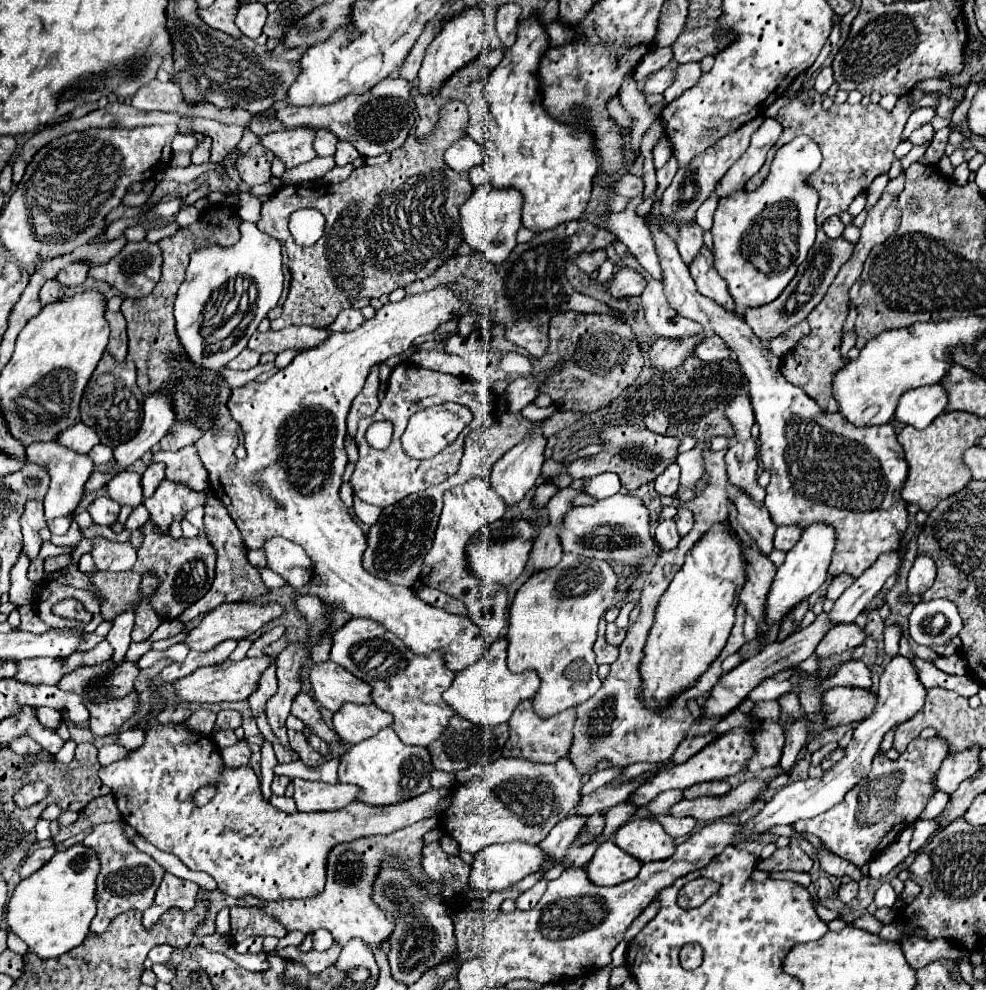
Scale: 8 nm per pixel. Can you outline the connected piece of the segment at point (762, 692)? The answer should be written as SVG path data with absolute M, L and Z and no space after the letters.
M762 682L756 687L756 691L750 693L754 703L766 700L776 700L784 692L792 690L792 682Z

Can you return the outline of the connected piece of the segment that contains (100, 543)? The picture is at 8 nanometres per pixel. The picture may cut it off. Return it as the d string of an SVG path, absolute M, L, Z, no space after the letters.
M94 536L90 538L92 542L92 558L98 570L110 570L110 572L120 572L120 570L130 570L136 562L136 550L132 548L130 542L114 542L104 536Z

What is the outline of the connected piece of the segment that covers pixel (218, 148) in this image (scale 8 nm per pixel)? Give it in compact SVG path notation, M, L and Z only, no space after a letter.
M188 118L188 122L192 122L192 128L196 132L204 132L204 134L212 136L212 140L214 140L212 156L210 156L212 164L218 164L220 160L224 160L224 156L232 148L236 148L242 138L240 126L226 126L216 120L206 120L206 118Z

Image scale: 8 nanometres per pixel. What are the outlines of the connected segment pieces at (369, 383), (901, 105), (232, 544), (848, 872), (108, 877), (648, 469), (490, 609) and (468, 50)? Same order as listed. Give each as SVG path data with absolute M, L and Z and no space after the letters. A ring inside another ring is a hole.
M372 370L368 374L368 378L366 378L366 384L364 384L362 392L352 400L352 406L350 406L350 412L348 412L348 434L350 436L356 434L356 426L358 426L360 418L366 418L366 416L376 412L376 408L380 404L378 398L376 398L378 386L380 386L378 372Z
M804 88L796 100L792 100L788 106L784 106L776 120L784 126L784 132L780 134L778 142L768 150L766 162L760 168L758 174L754 174L754 178L746 184L748 190L754 190L762 184L762 180L768 176L768 168L770 162L776 154L776 150L780 146L784 146L786 142L790 142L792 138L806 134L810 136L822 150L822 164L820 168L812 174L812 186L816 188L816 192L820 194L820 202L818 202L818 212L816 212L816 222L822 224L826 218L844 212L850 202L864 190L868 190L868 186L872 184L872 180L878 174L886 174L894 162L894 150L896 146L902 142L902 130L906 126L906 120L910 117L914 109L927 106L936 108L938 102L944 98L946 94L942 92L926 92L918 102L912 102L910 94L900 96L896 106L892 110L884 110L878 104L840 104L840 106L832 106L830 110L822 108L822 98L814 88ZM812 100L812 104L808 106L806 102Z
M210 496L208 502L206 502L206 508L204 508L204 524L206 524L206 538L212 542L212 546L216 548L218 552L218 560L216 560L215 579L210 592L196 604L192 604L182 616L180 620L182 622L188 622L192 618L196 618L198 614L206 614L210 610L214 610L218 604L222 602L238 602L238 600L254 600L256 596L264 594L266 592L266 586L262 584L260 576L258 576L258 570L244 558L244 552L242 552L242 538L240 538L240 530L236 528L236 524L232 522L232 518L228 516L228 510L226 506Z
M822 846L822 848L818 850L818 860L820 860L822 870L826 870L828 874L834 874L834 876L850 876L850 878L856 880L856 882L862 878L860 868L856 868L854 864L842 860L842 858L836 856L834 852L830 852L826 846Z
M110 822L110 824L98 824L92 828L92 832L84 838L84 844L94 848L98 852L98 858L102 862L102 870L98 874L98 888L96 888L96 904L98 904L98 914L92 920L90 930L96 934L102 934L110 920L130 908L136 910L146 910L150 908L154 894L162 882L162 876L166 870L152 860L148 854L140 852L130 840L122 836L120 822Z
M630 424L612 426L612 456L610 456L610 470L620 476L622 486L634 490L656 476L660 476L668 464L672 464L678 456L680 438L668 438L660 434L650 434L650 430L636 428Z
M472 478L460 486L454 486L452 490L444 492L444 508L442 508L440 522L436 528L434 546L426 554L422 574L420 574L420 578L426 586L438 588L466 604L468 616L482 628L488 644L496 642L500 636L506 634L504 628L506 628L506 614L508 614L508 596L506 596L506 590L502 590L500 586L494 586L494 584L488 586L488 592L486 592L486 584L480 582L476 576L472 576L466 570L464 546L470 540L472 532L480 530L486 524L492 524L494 520L500 520L504 510L506 510L504 500L482 478Z
M480 6L476 10L464 10L464 14L456 14L456 18L448 18L448 22L444 22L440 32L434 36L434 40L426 48L426 54L418 72L422 94L430 90L438 90L450 74L466 66L472 58L476 58L488 46L490 36L486 34L484 24L486 24L486 14L484 10L480 10Z

